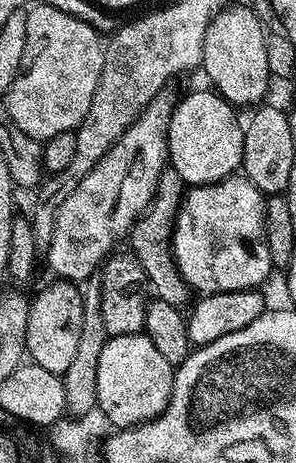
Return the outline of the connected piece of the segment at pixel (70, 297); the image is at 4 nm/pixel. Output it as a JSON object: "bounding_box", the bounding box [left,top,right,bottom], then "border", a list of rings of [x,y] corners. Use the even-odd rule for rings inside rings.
{"bounding_box":[25,280,83,376],"border":[[[53,280],[37,295],[32,295],[27,316],[27,336],[25,348],[32,365],[47,368],[64,376],[67,368],[75,360],[79,348],[79,336],[83,333],[83,300],[82,291],[72,282]]]}

